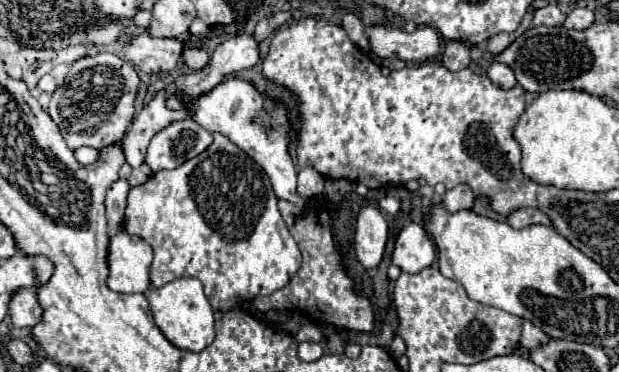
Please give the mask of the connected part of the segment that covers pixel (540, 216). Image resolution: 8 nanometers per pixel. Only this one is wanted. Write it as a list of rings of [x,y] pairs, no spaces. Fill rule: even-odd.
[[[530,207],[512,211],[512,213],[506,217],[506,223],[508,223],[510,227],[514,227],[514,229],[524,229],[524,227],[536,225],[536,223],[540,223],[540,225],[550,225],[548,217],[546,217],[542,211],[530,209]]]

